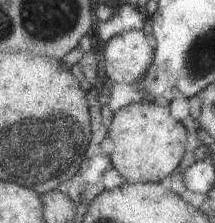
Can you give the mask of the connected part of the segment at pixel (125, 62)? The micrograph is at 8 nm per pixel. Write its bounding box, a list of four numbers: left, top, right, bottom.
[103,30,155,84]

